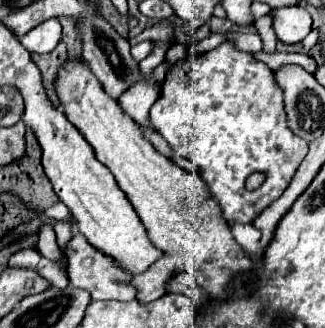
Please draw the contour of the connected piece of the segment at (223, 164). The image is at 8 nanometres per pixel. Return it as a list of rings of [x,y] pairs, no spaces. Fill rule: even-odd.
[[[223,42],[207,54],[173,64],[163,82],[161,94],[151,108],[151,122],[177,156],[189,158],[201,168],[201,178],[207,182],[211,196],[219,200],[225,220],[237,220],[241,224],[251,224],[287,190],[309,148],[309,144],[295,136],[287,126],[283,92],[277,86],[269,66],[255,60],[253,54],[241,52],[233,42]],[[253,172],[263,172],[265,182],[255,192],[249,192],[245,188],[245,180]]]

